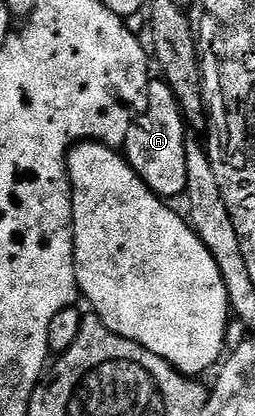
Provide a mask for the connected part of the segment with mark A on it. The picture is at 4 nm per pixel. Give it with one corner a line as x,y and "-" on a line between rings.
163,81
149,82
146,106
148,108
145,109
144,116
142,111
133,122
130,133
126,133
122,154
153,193
165,201
172,201
175,195
183,196
186,192
186,141
189,138
184,132
186,116
180,100
172,92
172,86

